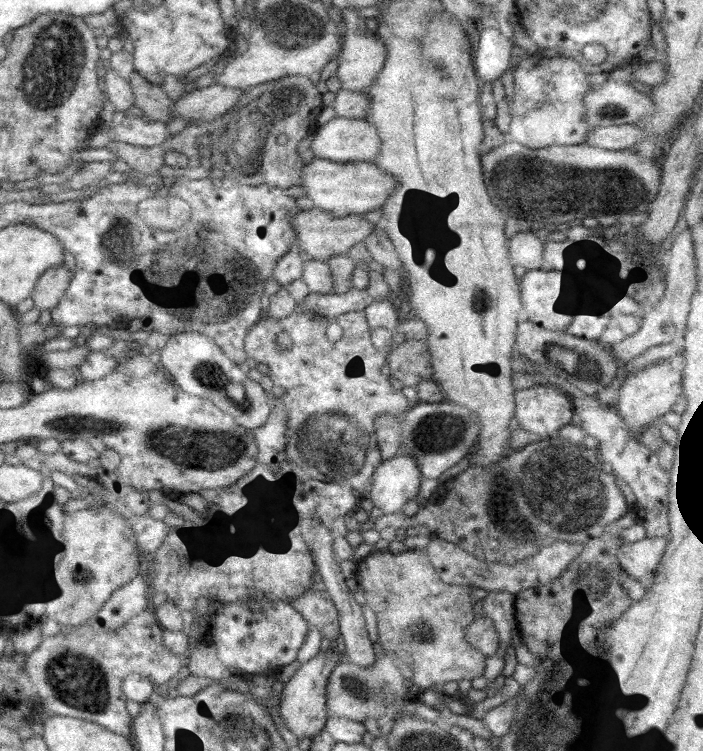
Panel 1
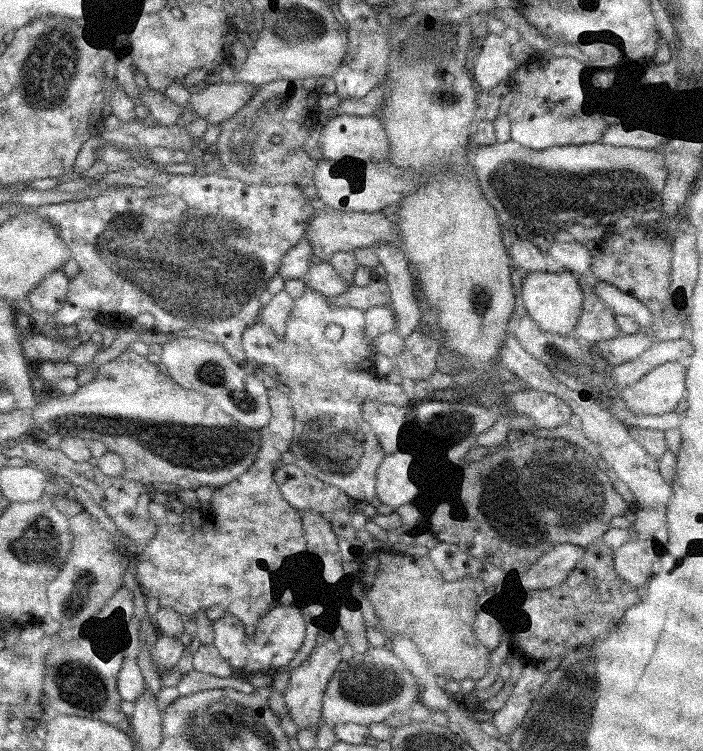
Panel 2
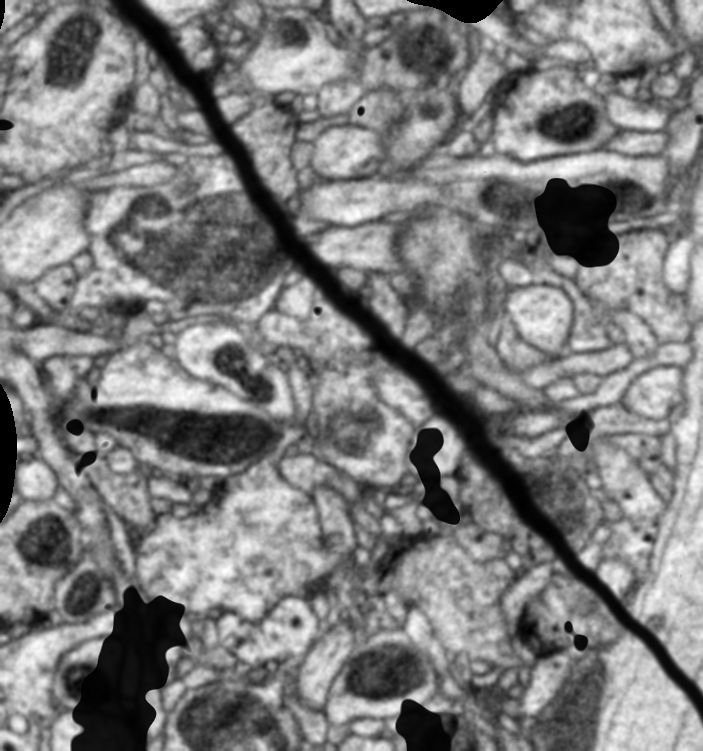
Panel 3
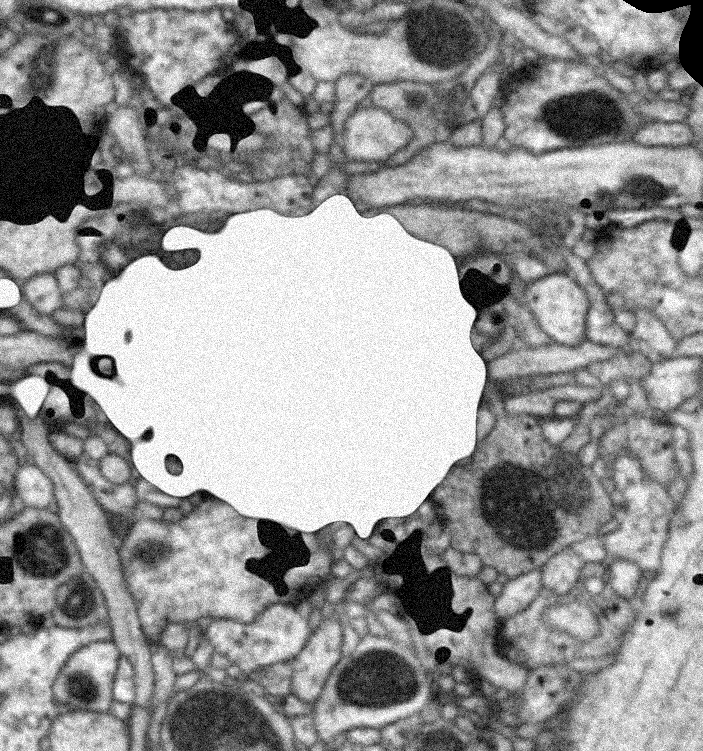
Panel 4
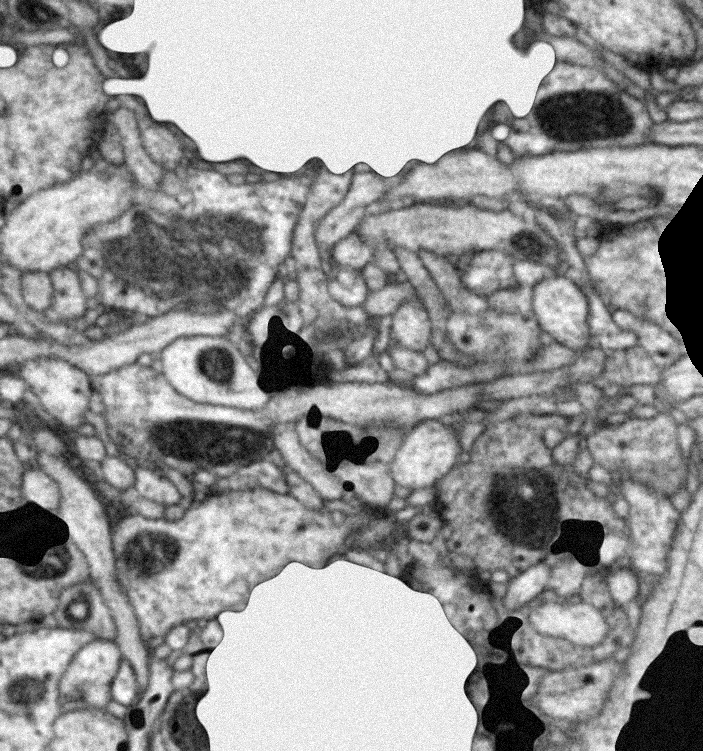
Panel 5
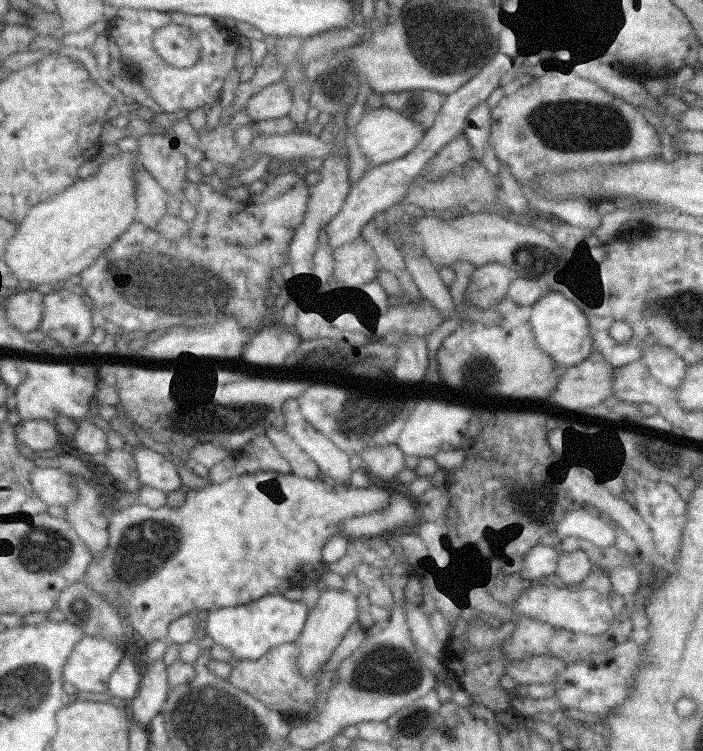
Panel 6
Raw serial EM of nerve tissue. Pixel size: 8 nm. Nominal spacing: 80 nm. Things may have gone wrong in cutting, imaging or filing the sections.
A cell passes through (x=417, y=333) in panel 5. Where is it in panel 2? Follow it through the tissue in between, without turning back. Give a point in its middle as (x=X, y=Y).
(x=408, y=313)

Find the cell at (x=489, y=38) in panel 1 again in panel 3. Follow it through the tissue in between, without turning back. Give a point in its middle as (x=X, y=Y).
(x=482, y=76)

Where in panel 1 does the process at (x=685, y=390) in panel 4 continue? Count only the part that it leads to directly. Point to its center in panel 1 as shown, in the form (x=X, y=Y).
(x=643, y=397)

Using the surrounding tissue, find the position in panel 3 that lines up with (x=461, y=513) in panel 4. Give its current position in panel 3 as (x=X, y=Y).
(x=488, y=491)

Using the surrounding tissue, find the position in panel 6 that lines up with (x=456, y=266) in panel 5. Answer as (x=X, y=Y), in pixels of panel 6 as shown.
(x=453, y=286)

